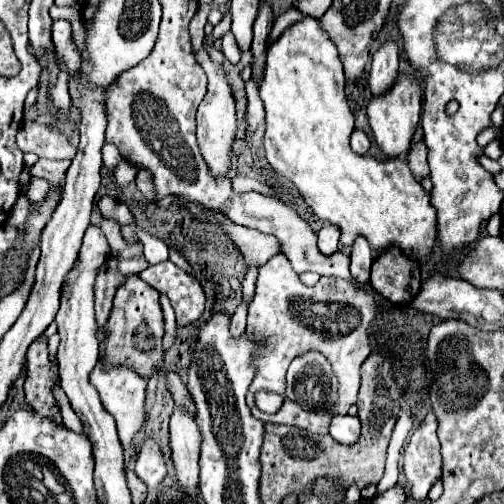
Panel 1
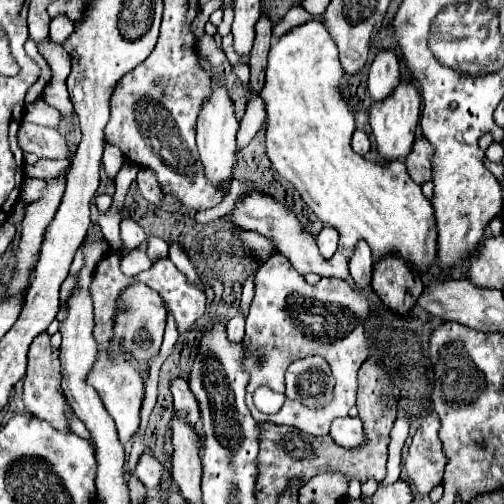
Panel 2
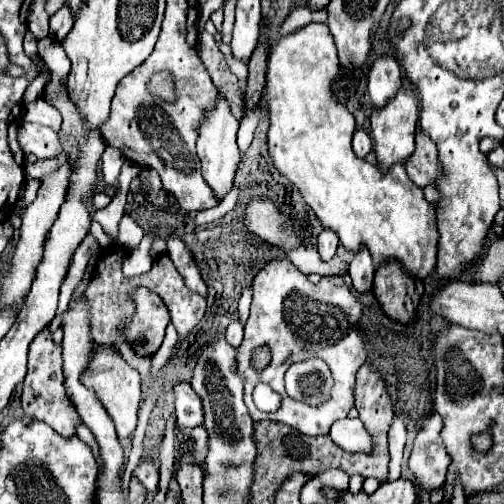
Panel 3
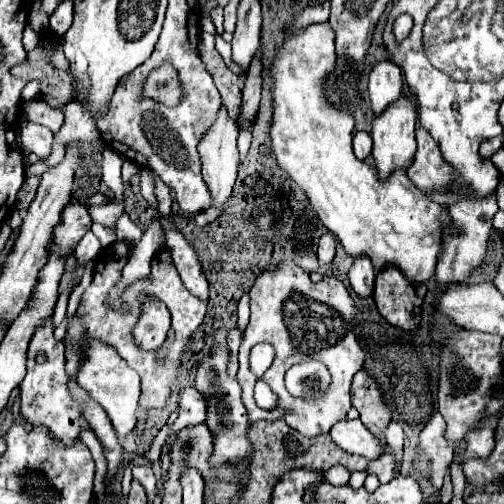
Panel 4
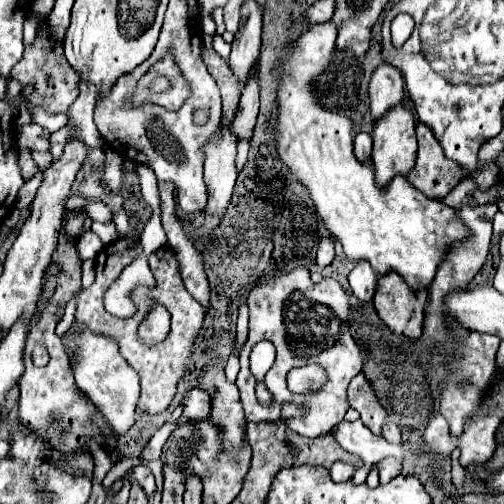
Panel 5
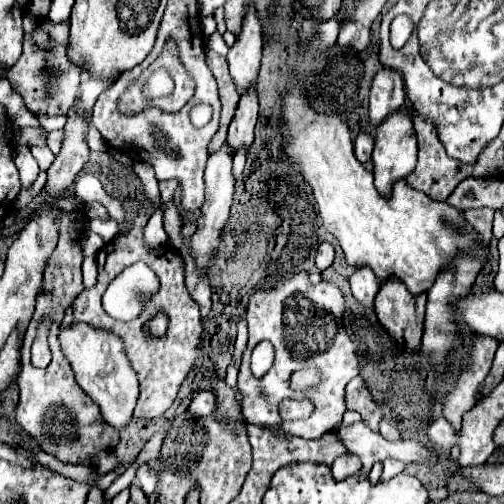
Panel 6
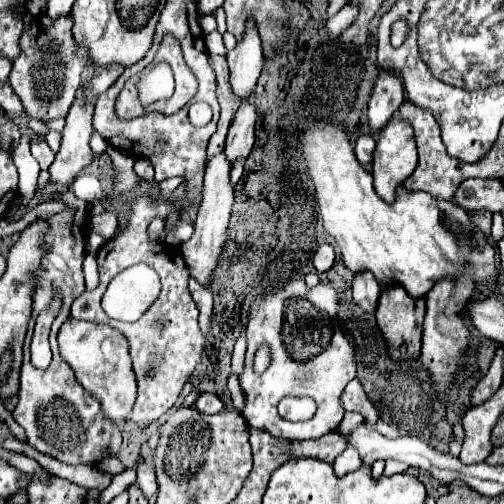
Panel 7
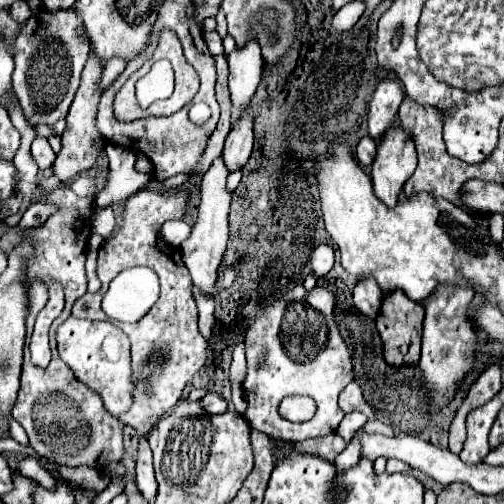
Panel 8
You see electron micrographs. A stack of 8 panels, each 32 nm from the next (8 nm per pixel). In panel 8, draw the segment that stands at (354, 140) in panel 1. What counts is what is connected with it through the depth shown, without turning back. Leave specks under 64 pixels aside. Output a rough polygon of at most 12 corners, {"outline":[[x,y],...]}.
{"outline":[[360,138],[356,158],[362,166],[374,162],[376,140]]}

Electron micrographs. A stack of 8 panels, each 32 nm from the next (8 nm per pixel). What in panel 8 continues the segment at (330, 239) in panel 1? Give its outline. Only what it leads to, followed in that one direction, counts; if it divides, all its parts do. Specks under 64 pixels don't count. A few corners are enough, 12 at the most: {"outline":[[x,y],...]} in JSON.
{"outline":[[320,244],[312,254],[312,272],[326,276],[334,266],[334,250]]}

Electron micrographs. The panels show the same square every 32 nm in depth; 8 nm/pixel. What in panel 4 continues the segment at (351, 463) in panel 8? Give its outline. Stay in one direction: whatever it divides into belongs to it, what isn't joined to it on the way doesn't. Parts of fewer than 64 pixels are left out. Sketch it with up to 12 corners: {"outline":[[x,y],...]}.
{"outline":[[334,466],[324,472],[324,482],[346,486],[350,472],[344,466]]}

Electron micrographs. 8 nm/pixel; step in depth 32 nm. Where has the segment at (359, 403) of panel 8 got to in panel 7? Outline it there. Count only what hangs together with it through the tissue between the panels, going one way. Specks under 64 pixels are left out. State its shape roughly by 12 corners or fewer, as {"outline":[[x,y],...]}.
{"outline":[[358,378],[342,394],[346,410],[360,412],[366,424],[380,420]]}

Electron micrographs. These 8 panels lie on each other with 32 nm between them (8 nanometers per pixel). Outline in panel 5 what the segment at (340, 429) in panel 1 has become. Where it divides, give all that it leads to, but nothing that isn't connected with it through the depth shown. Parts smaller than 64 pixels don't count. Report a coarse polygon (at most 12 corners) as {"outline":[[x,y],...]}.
{"outline":[[360,420],[340,422],[332,428],[334,440],[360,456],[366,466],[351,480],[366,481],[372,464],[412,448],[388,444],[372,434]]}

